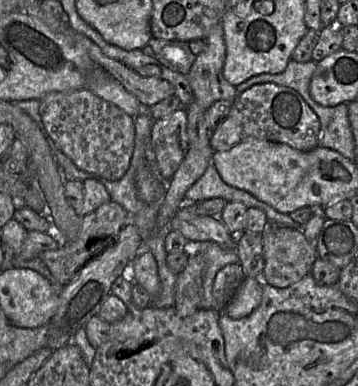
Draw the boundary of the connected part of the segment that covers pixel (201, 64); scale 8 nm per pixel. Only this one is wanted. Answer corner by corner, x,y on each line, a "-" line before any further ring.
222,23
212,28
205,42
207,48
196,56
188,74
188,81
195,100
207,111
217,101
234,102
238,93
236,87
223,76
226,46

